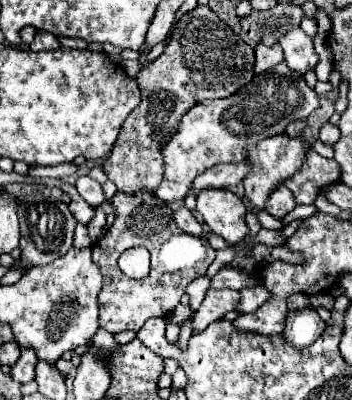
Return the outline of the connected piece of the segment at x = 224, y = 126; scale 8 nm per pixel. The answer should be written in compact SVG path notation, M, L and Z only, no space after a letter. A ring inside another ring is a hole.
M284 61L256 75L246 87L226 99L214 99L194 105L180 121L178 131L162 147L164 179L156 189L156 197L170 203L180 201L192 187L198 173L218 163L240 163L246 159L246 145L254 145L266 137L284 133L286 125L308 117L318 109L318 95L310 89L300 73L294 73Z

